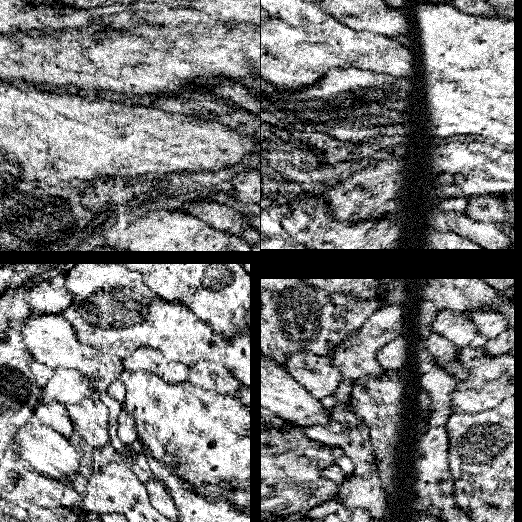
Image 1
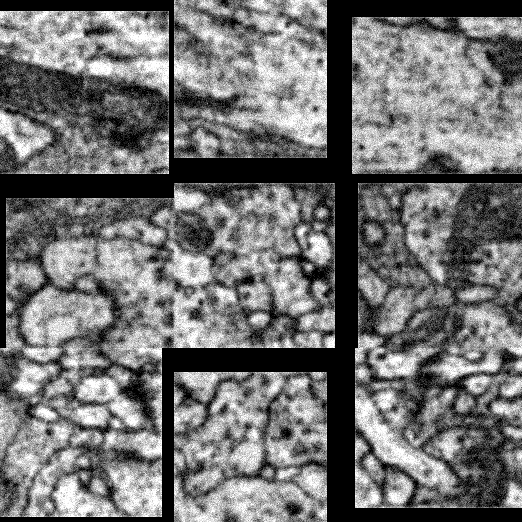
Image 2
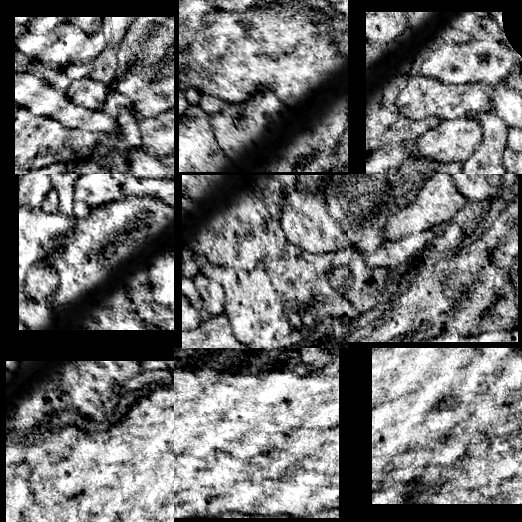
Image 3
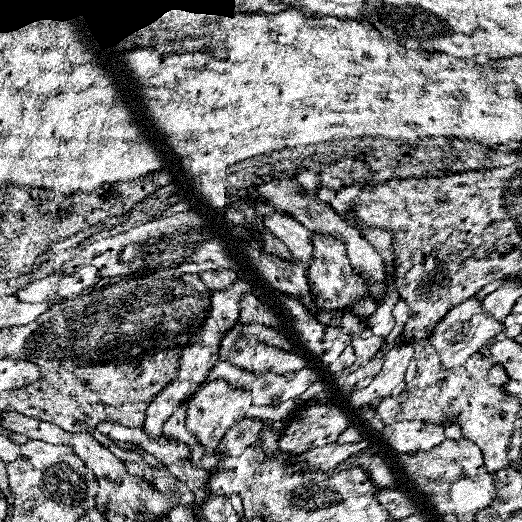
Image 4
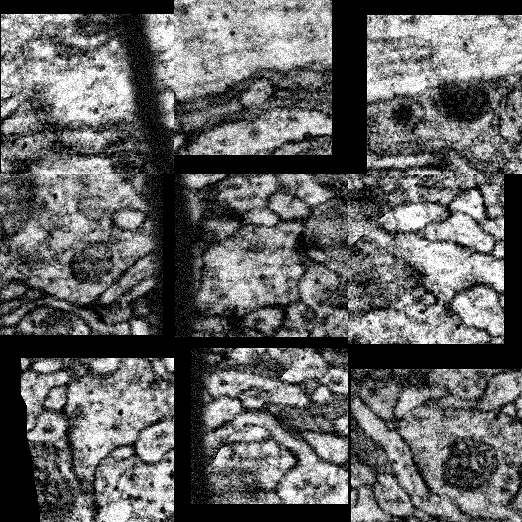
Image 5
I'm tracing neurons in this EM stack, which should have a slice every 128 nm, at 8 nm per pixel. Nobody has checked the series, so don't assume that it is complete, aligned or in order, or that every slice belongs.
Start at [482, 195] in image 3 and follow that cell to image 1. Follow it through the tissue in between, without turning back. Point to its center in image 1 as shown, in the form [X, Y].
[49, 297]

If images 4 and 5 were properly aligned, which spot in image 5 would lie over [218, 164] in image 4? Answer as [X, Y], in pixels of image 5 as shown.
[181, 68]

